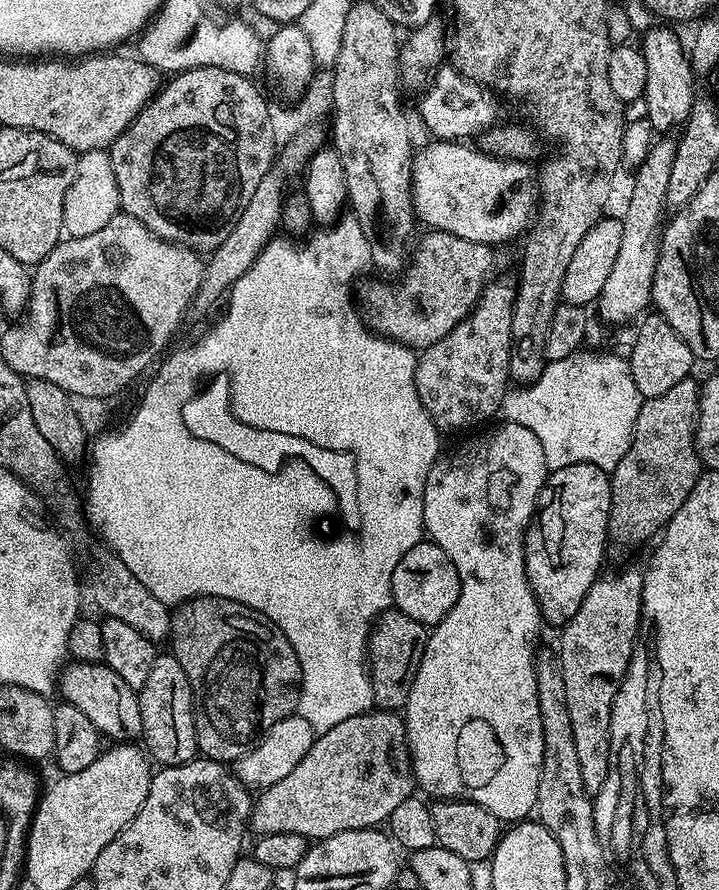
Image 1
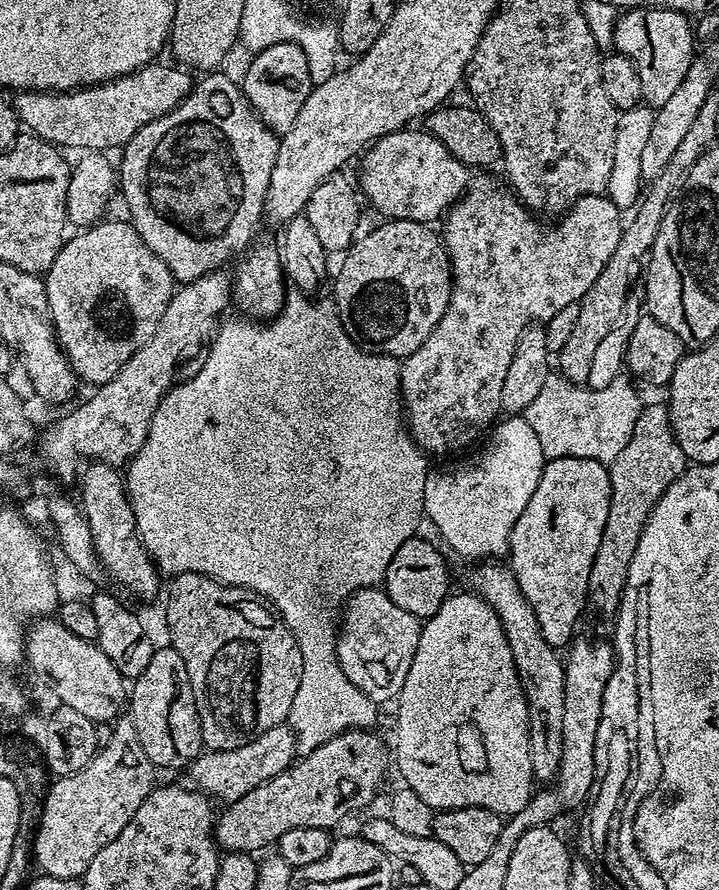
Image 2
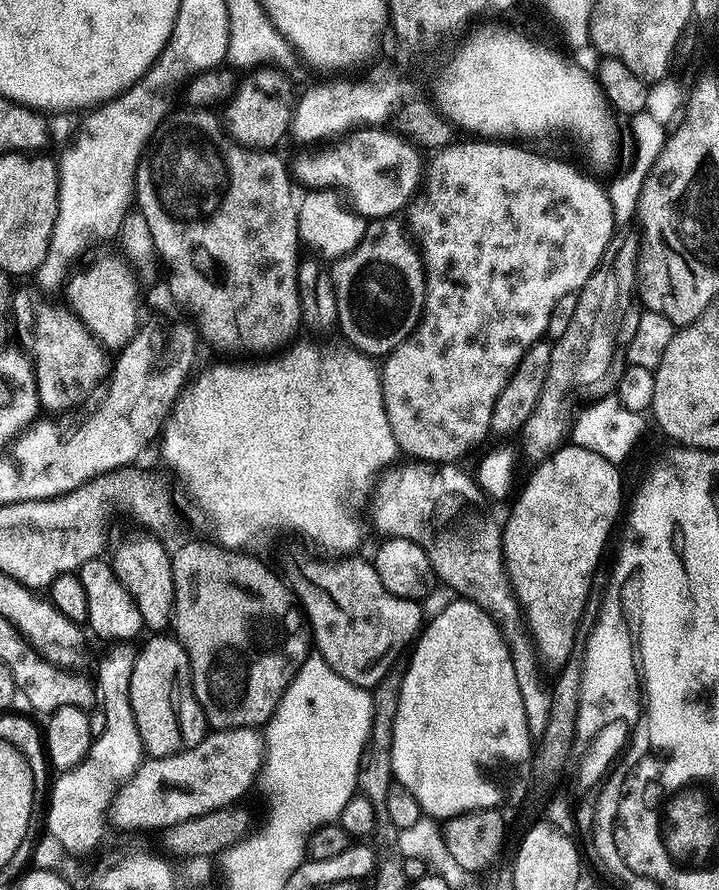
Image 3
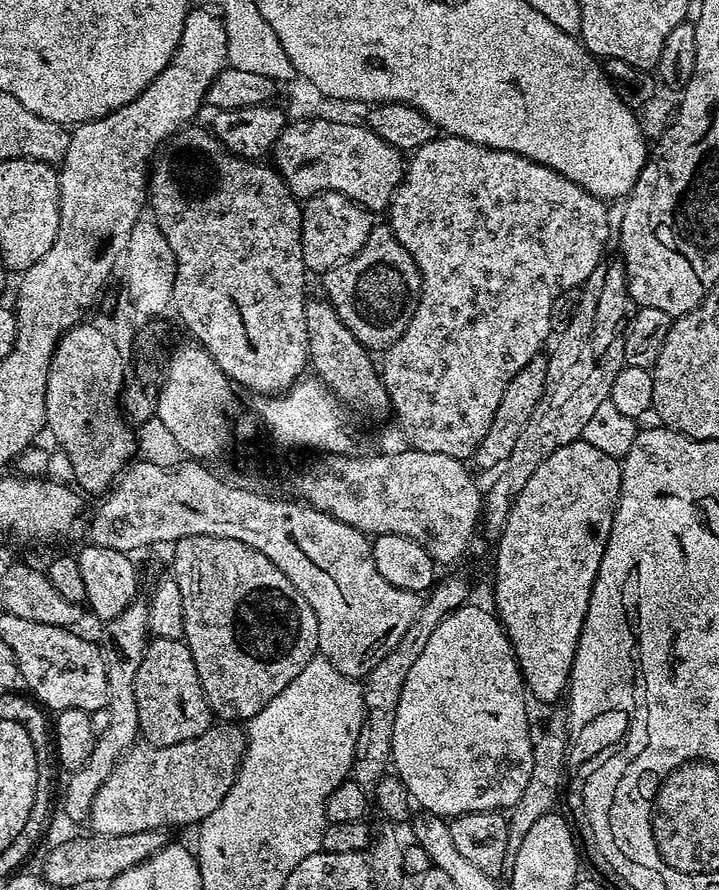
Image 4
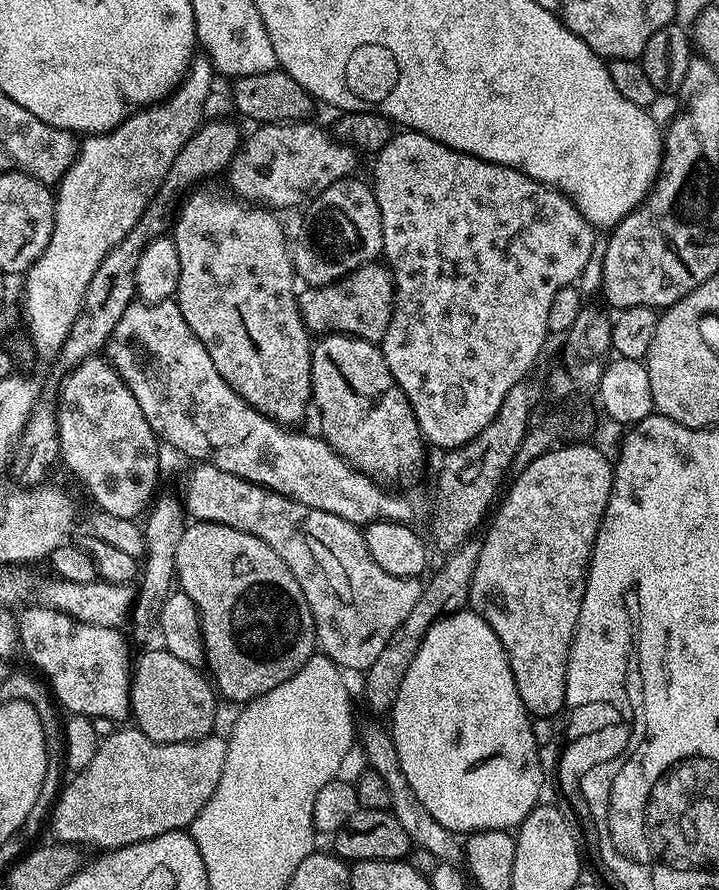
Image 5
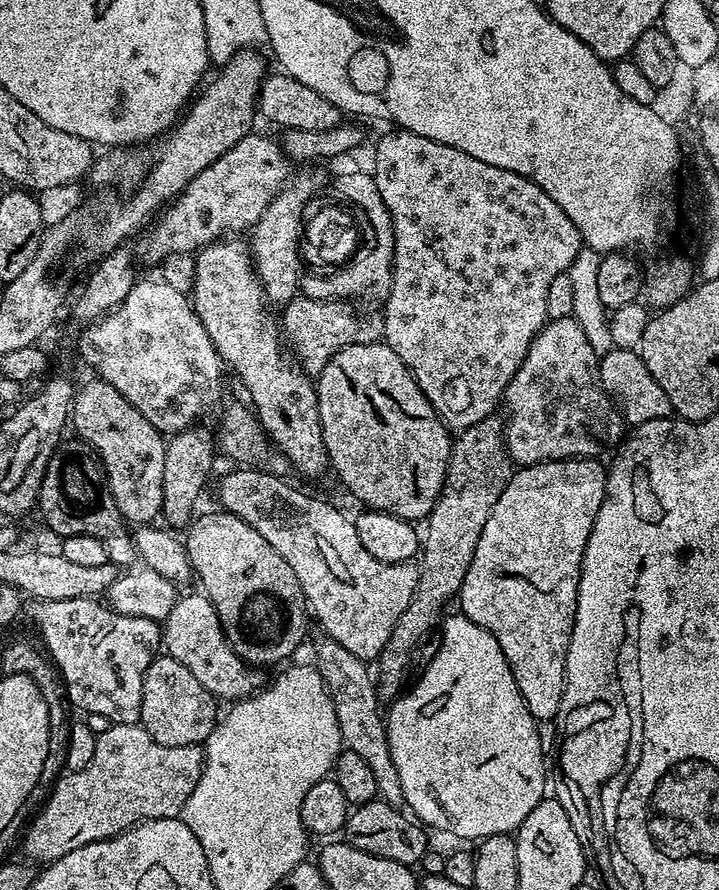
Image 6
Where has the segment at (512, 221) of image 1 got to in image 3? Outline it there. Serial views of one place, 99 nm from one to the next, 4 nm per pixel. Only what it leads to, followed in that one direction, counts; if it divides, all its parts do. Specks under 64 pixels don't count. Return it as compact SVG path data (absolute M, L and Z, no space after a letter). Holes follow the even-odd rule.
M365 126L347 133L339 142L323 147L326 149L316 156L302 159L300 165L294 168L295 179L299 183L301 180L305 184L303 187L308 190L339 190L350 201L351 207L365 218L396 216L400 211L403 213L413 203L417 195L416 187L419 184L421 187L426 166L424 170L424 164L420 161L422 152L417 145L399 132L387 132L386 129L384 126Z

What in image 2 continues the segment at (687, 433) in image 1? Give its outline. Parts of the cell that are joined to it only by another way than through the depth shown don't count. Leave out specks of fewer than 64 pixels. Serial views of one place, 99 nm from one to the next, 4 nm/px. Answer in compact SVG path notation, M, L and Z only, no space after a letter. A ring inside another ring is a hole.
M663 403L641 407L630 442L626 442L618 458L607 465L610 514L606 514L606 530L602 530L602 542L598 542L598 554L594 554L588 583L590 612L598 619L615 621L626 578L630 574L630 561L634 558L634 550L638 550L638 538L642 538L642 530L654 506L676 477L682 475L685 467L684 451L676 441L667 407Z

